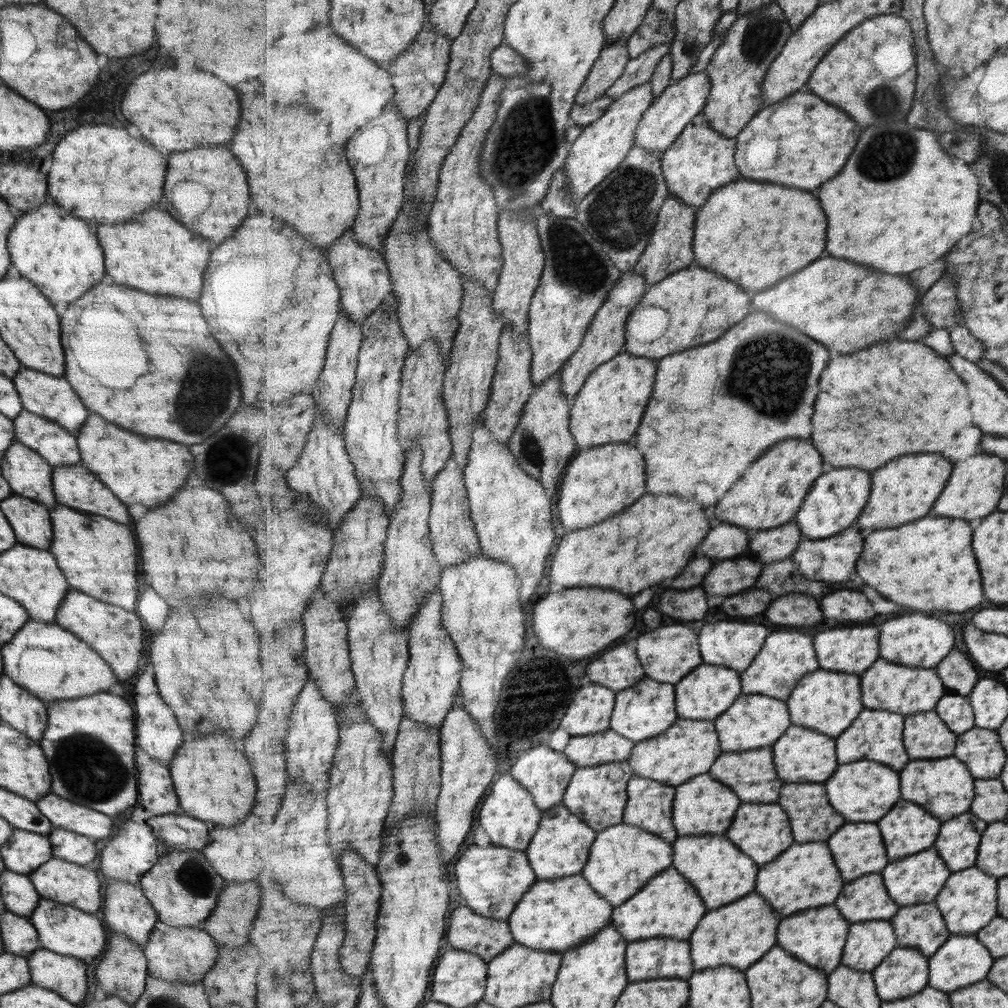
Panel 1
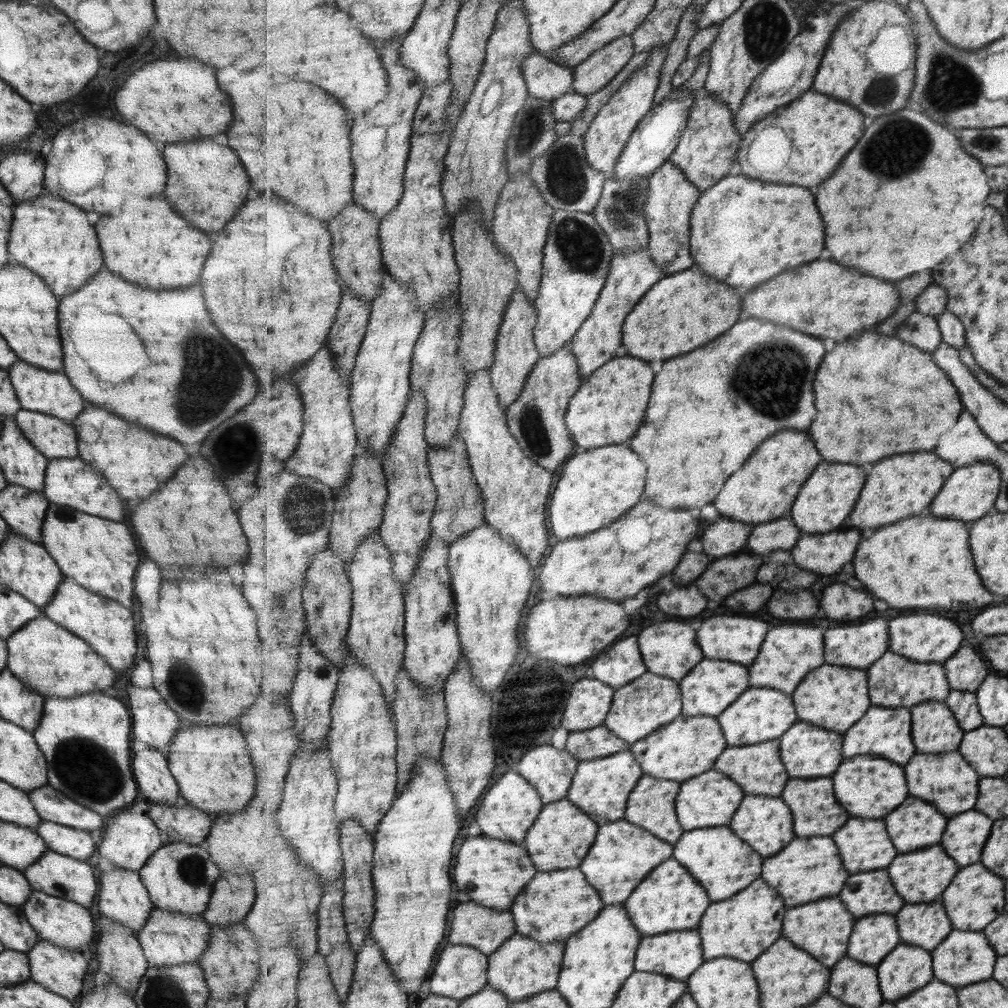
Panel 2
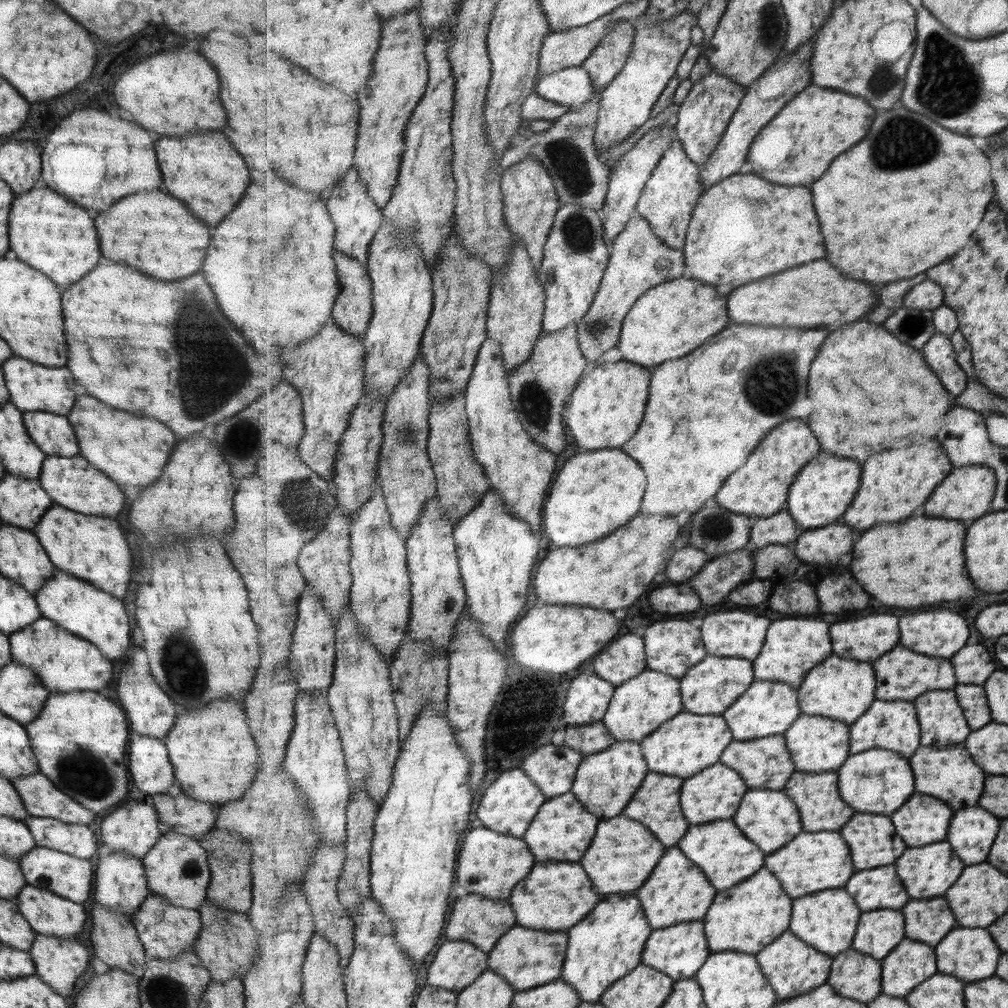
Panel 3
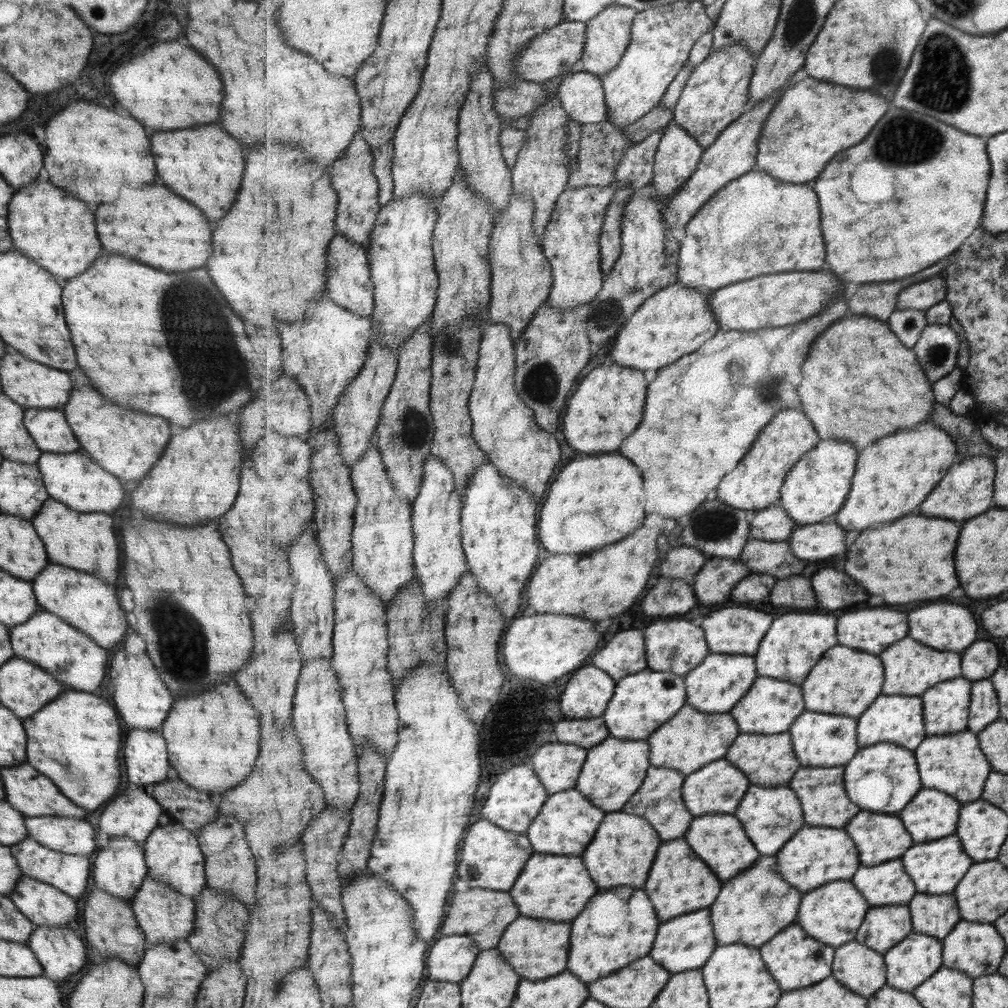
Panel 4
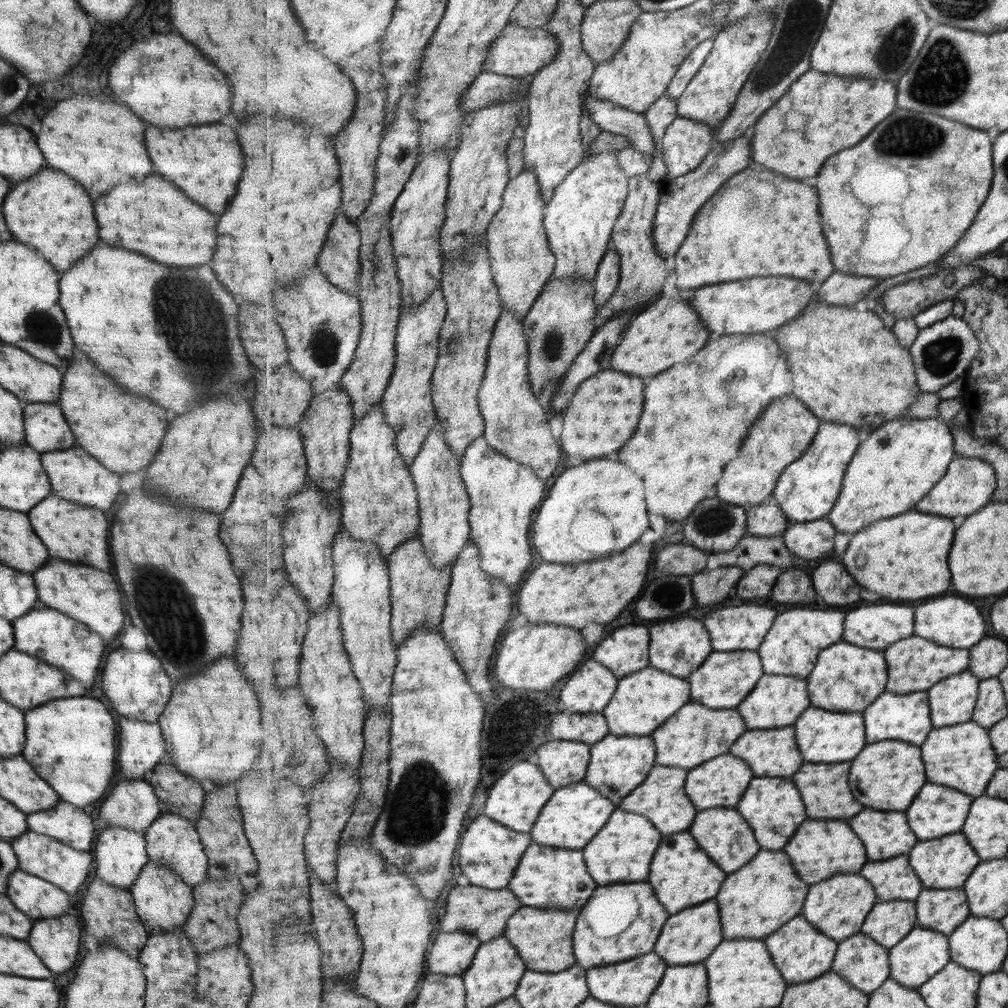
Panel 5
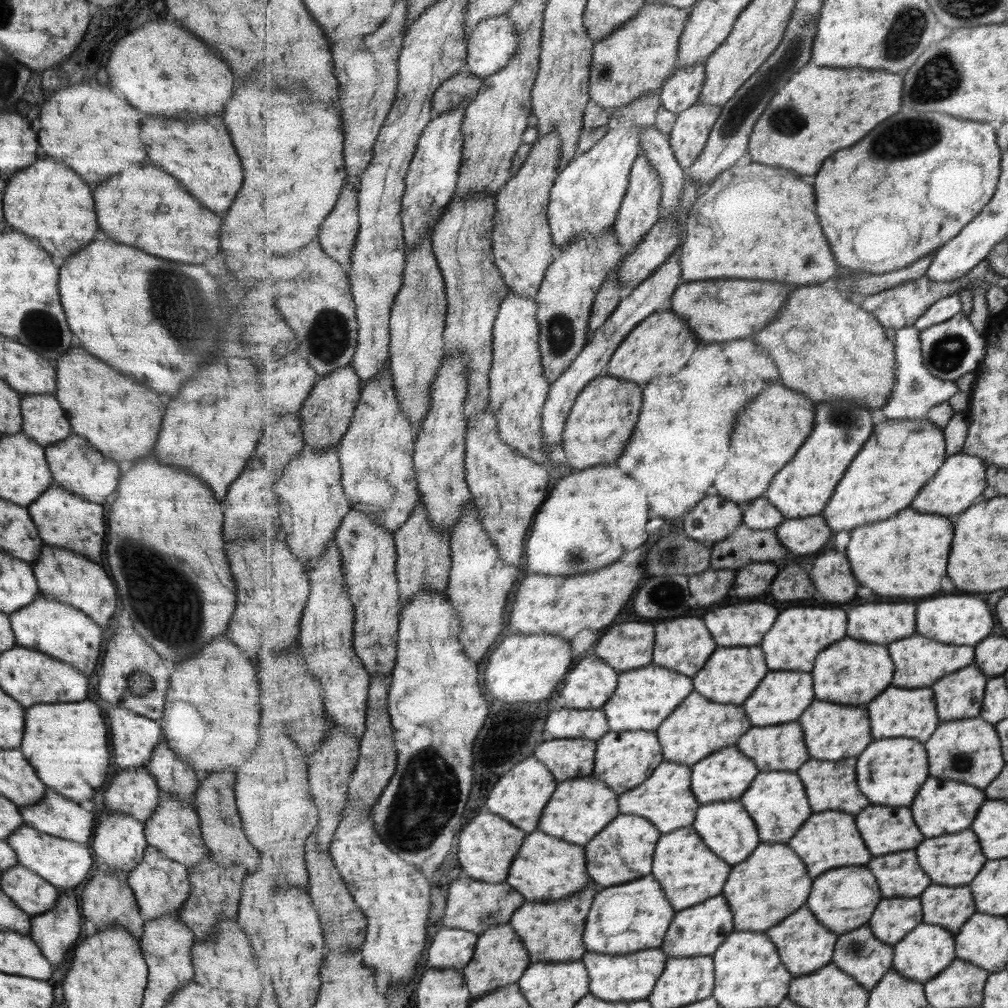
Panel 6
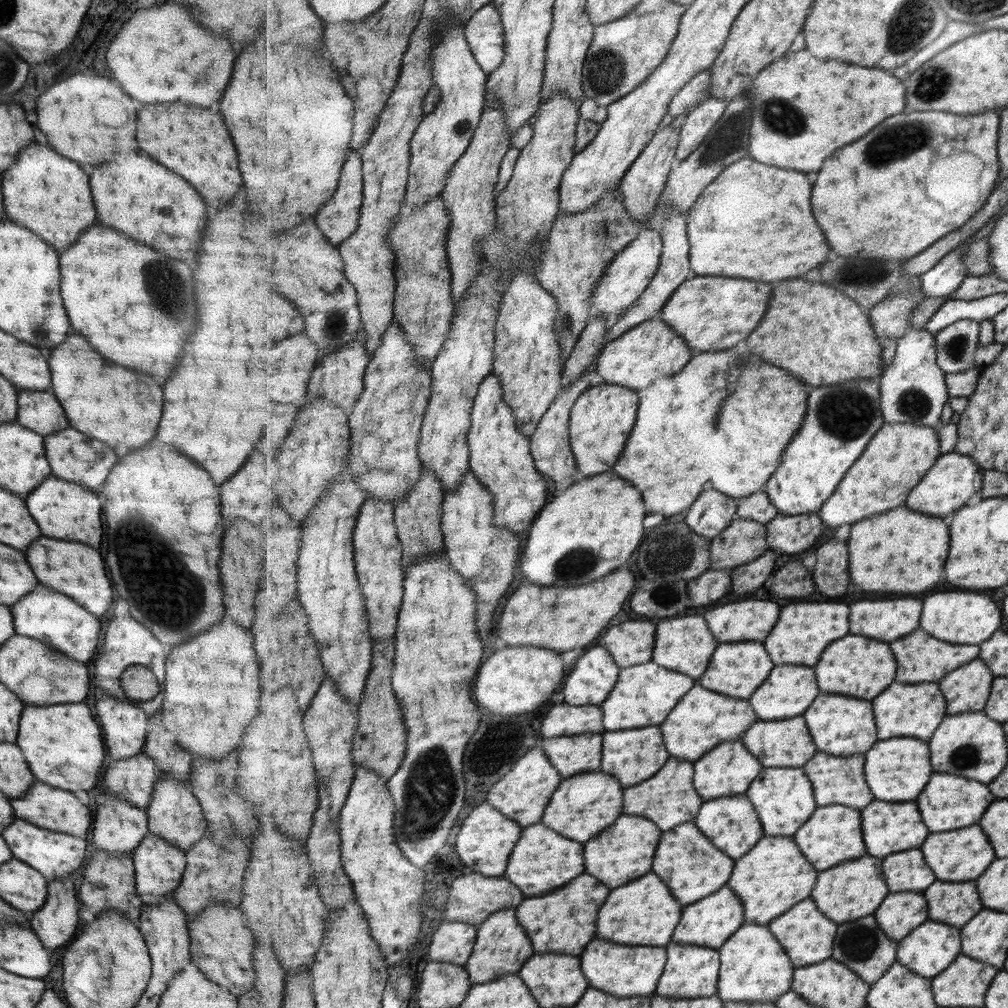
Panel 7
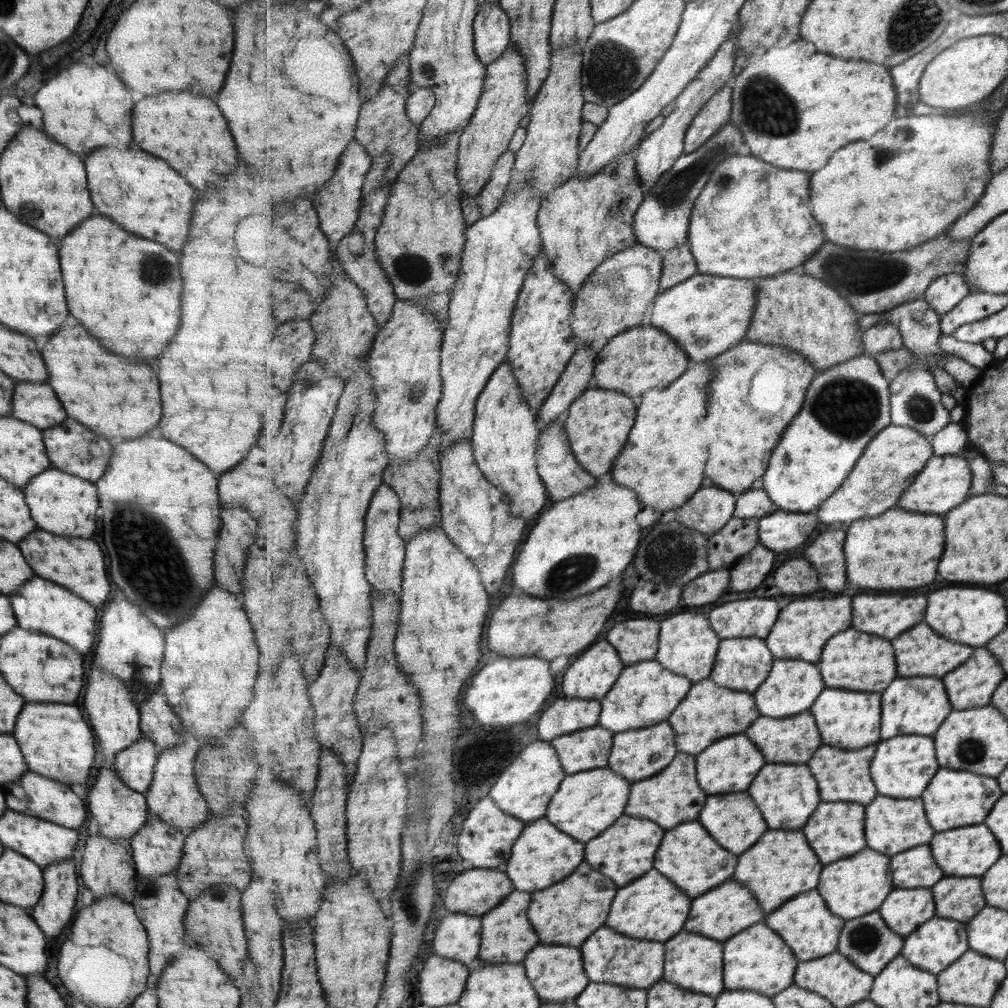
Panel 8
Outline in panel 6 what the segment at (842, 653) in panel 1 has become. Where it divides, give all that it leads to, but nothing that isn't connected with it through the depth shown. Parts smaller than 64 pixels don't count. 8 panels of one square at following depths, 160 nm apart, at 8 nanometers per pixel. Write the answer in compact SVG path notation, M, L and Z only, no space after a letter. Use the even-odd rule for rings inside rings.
M861 604L849 612L849 636L857 640L867 640L873 644L889 646L895 640L909 638L915 634L915 604Z

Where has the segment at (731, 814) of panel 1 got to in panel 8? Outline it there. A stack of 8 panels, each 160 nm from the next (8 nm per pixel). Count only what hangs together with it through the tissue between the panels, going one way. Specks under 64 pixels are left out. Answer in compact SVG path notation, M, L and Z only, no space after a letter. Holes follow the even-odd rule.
M745 734L723 737L697 756L699 782L701 782L701 788L709 796L721 792L741 792L741 790L747 790L765 764L767 764L765 756L759 752L759 748Z

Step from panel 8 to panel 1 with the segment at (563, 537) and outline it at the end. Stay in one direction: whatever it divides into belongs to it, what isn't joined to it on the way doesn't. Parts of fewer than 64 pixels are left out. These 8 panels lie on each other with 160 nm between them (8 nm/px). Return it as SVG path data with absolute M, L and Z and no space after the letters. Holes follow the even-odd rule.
M629 444L591 448L589 452L577 456L565 474L559 494L559 520L569 530L595 526L635 504L647 492L645 486L645 458L637 448Z

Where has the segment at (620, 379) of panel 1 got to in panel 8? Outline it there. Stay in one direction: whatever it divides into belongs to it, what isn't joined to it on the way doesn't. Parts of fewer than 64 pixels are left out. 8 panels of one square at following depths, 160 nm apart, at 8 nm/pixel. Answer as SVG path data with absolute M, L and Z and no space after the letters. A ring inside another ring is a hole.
M587 389L581 398L577 398L577 402L573 402L570 406L568 414L569 420L565 424L567 434L570 438L571 450L575 452L577 460L581 462L581 466L591 472L593 476L603 476L607 472L611 472L615 458L619 456L619 452L623 450L629 432L635 424L635 416L637 416L637 406L633 404L633 400L617 390Z

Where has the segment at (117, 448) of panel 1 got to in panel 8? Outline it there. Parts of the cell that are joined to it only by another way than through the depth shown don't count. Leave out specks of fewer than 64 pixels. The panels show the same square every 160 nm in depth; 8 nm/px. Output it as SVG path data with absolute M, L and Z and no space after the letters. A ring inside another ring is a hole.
M81 326L61 328L41 350L47 366L49 386L65 408L67 416L91 432L109 438L133 440L145 436L161 418L159 382L147 364L131 364L107 354ZM93 364L93 366L91 366ZM105 364L105 366L103 366ZM119 380L119 388L117 386Z

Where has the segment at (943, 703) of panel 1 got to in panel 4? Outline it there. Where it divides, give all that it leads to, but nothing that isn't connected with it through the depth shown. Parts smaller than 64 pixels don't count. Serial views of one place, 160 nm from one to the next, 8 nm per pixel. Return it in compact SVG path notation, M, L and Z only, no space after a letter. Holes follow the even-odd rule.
M990 678L973 681L972 683L968 729L980 733L1001 717L1000 698L996 686Z

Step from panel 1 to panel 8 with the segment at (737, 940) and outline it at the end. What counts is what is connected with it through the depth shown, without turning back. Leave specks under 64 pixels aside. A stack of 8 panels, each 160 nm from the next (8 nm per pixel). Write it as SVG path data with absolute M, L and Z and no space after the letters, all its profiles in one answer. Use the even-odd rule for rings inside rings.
M769 830L765 838L761 838L757 846L753 846L753 850L741 856L735 880L739 880L743 886L749 886L757 896L759 904L763 906L765 914L771 914L797 894L817 888L821 870L823 864L819 862L815 850L809 846L803 832Z

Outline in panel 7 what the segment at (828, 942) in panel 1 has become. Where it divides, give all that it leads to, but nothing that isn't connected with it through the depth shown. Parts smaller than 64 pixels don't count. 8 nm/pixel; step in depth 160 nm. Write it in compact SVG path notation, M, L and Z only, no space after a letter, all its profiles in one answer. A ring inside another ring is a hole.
M865 856L865 858L859 858L857 862L843 862L833 870L821 872L817 886L813 890L813 900L817 902L817 906L821 906L820 911L839 925L875 914L881 902L889 894L881 864L883 864L881 858ZM855 884L861 884L861 886L857 888Z

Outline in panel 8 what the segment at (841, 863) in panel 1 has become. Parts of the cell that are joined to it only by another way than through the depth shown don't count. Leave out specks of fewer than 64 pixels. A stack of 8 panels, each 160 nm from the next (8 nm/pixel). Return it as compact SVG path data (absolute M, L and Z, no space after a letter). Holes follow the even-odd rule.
M877 796L869 806L867 806L867 838L869 846L881 854L895 856L903 850L909 850L919 844L929 844L935 836L933 826L927 820L923 800L921 798L911 798L911 800L901 800L901 798L887 798L887 796Z

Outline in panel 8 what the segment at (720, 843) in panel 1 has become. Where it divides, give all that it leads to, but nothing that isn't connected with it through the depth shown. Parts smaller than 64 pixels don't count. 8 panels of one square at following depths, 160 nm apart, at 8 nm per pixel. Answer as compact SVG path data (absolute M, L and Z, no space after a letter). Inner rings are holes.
M737 792L737 794L719 793L717 796L710 796L711 798L705 804L705 810L701 812L699 820L713 834L713 838L717 838L717 842L721 842L721 846L725 846L727 850L733 850L733 854L743 854L769 830L761 810L757 808L755 800L747 792Z

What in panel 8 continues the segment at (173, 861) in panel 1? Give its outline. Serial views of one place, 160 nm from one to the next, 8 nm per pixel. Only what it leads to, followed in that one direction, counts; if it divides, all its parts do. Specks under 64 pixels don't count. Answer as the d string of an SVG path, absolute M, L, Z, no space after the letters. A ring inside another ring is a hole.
M182 731L182 742L175 748L163 750L153 769L152 781L144 794L147 815L163 820L163 824L173 827L185 838L195 827L203 825L209 818L208 806L199 794L193 774L194 756L201 744L192 733Z

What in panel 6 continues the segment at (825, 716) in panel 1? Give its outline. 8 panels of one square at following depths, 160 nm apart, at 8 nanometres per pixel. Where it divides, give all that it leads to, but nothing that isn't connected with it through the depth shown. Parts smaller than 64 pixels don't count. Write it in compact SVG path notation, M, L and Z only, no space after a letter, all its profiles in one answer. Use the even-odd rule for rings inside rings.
M843 638L841 642L829 646L821 658L817 658L817 666L813 670L815 690L819 700L848 704L849 706L863 706L875 700L887 686L893 682L895 664L887 646L877 646L853 638Z

